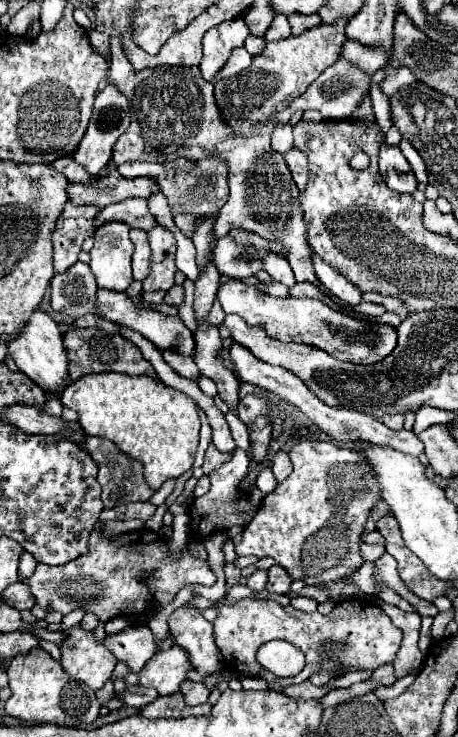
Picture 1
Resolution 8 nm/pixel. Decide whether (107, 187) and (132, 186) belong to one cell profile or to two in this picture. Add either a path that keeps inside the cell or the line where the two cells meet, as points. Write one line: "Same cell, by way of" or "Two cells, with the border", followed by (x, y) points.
Same cell, by way of (109, 192)

